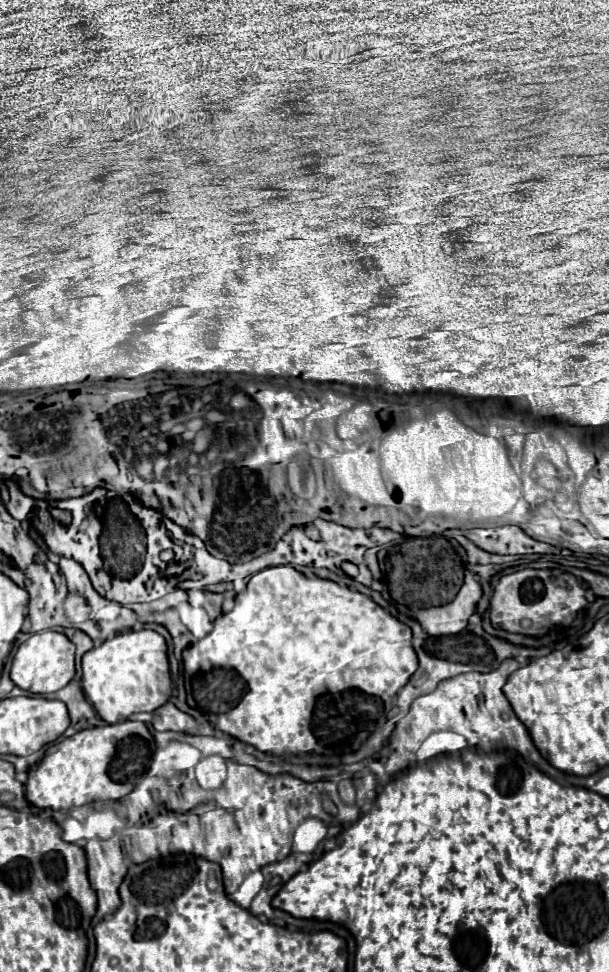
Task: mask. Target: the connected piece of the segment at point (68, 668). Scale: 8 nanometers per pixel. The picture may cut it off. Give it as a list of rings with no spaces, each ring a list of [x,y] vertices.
[[[44,630],[32,634],[14,654],[10,678],[22,690],[32,694],[50,694],[64,688],[74,676],[74,644],[62,634],[54,630]]]

